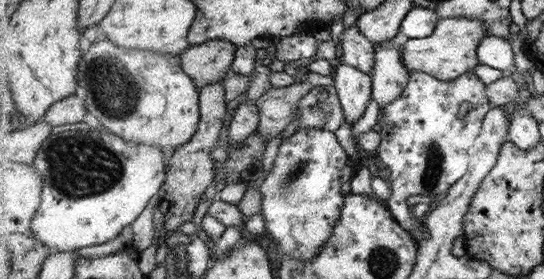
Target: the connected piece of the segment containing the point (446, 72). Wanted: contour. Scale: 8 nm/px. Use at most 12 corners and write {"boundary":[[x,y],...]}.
{"boundary":[[438,19],[426,38],[403,39],[410,72],[451,81],[479,65],[491,35],[482,20]]}

